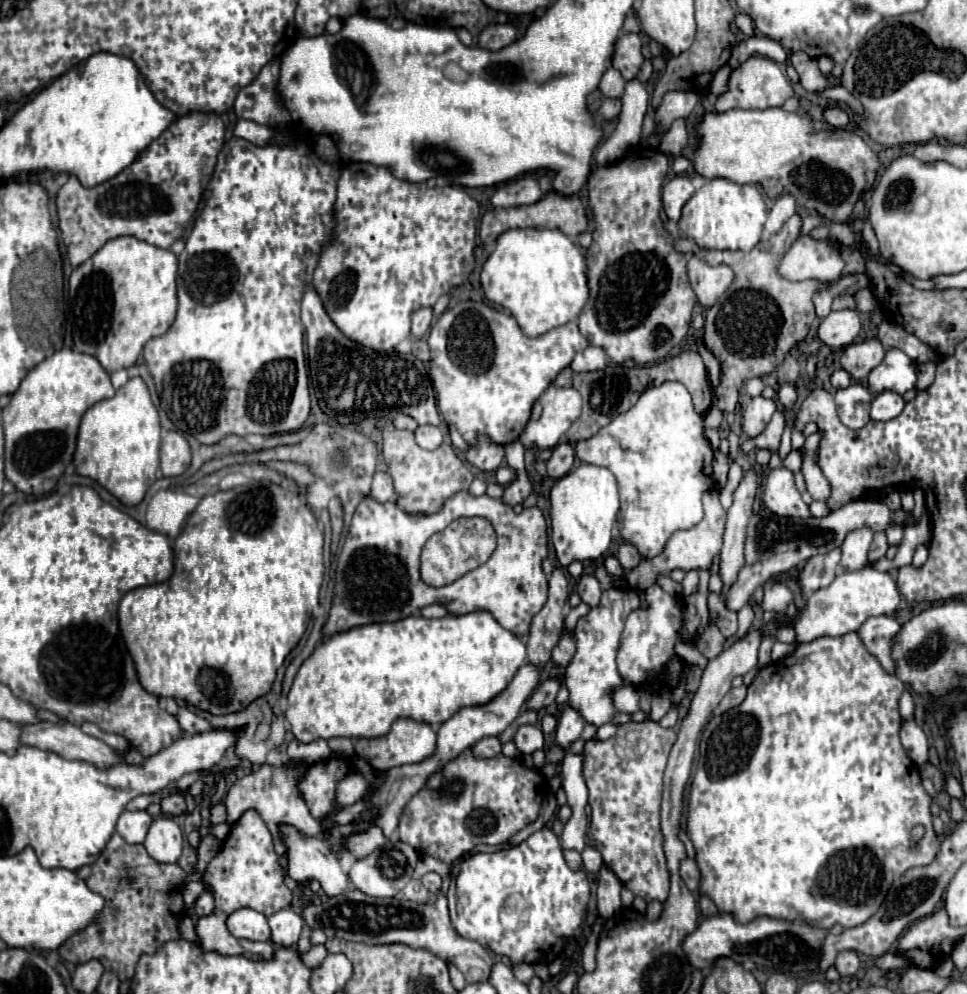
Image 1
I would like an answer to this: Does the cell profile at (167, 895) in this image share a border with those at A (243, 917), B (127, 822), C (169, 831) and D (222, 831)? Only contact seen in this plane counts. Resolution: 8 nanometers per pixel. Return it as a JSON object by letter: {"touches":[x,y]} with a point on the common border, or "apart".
{"A":"apart","B":{"touches":[125,840]},"C":{"touches":[154,858]},"D":"apart"}

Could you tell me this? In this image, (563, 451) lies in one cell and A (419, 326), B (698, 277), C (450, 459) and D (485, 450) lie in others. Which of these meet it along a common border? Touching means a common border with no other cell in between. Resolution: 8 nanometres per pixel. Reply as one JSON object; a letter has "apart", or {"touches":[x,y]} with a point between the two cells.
{"A":"apart","B":"apart","C":"apart","D":"apart"}

